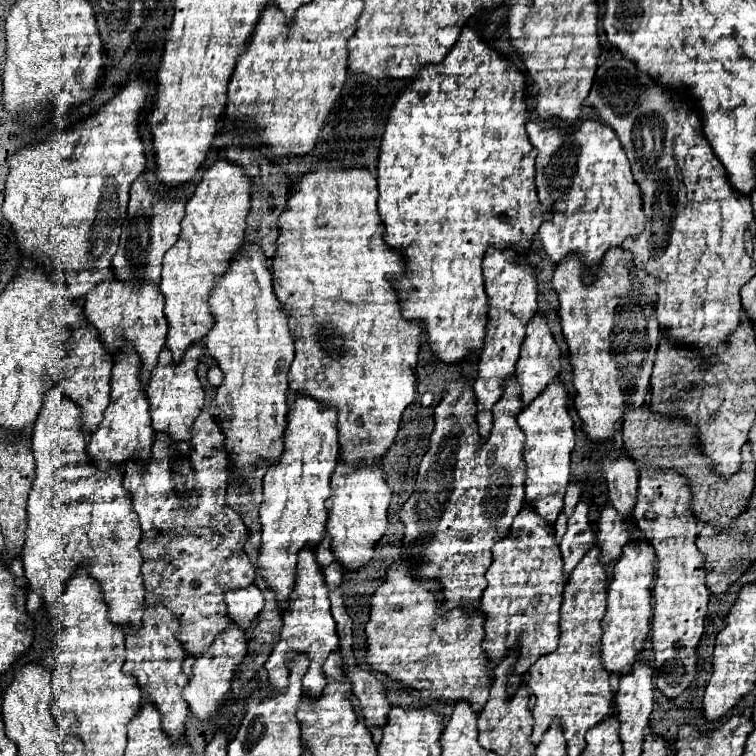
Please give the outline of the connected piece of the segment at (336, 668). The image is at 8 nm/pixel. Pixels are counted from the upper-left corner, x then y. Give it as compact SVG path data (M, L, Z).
M332 652L324 664L324 674L326 676L340 676L340 668L342 668L342 658L340 652Z

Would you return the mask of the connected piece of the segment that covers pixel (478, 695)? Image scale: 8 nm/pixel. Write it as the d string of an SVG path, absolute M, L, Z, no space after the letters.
M406 560L388 568L386 582L372 596L370 608L370 620L366 624L366 662L372 670L400 682L424 704L468 702L476 714L484 708L490 692L490 676L486 654L480 648L486 620L482 612L466 616L462 608L454 608L442 614L438 582L412 578L412 568Z

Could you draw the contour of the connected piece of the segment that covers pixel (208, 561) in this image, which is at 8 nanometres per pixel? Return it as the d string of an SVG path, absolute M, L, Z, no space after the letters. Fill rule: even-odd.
M208 412L196 418L192 428L192 440L172 442L164 434L154 436L152 460L146 464L128 462L124 464L124 488L132 498L132 508L138 512L138 522L142 528L140 554L144 558L142 578L146 588L146 604L164 604L180 620L180 644L186 656L202 656L204 648L226 628L230 628L228 606L224 604L224 592L228 588L246 588L254 584L256 568L244 554L244 542L248 530L238 514L230 510L224 502L228 488L228 456L222 448L224 436Z

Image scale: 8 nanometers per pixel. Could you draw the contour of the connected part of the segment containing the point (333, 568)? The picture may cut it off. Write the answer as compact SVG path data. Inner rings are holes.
M335 558L332 564L324 570L325 581L330 591L334 591L343 580L343 572Z

